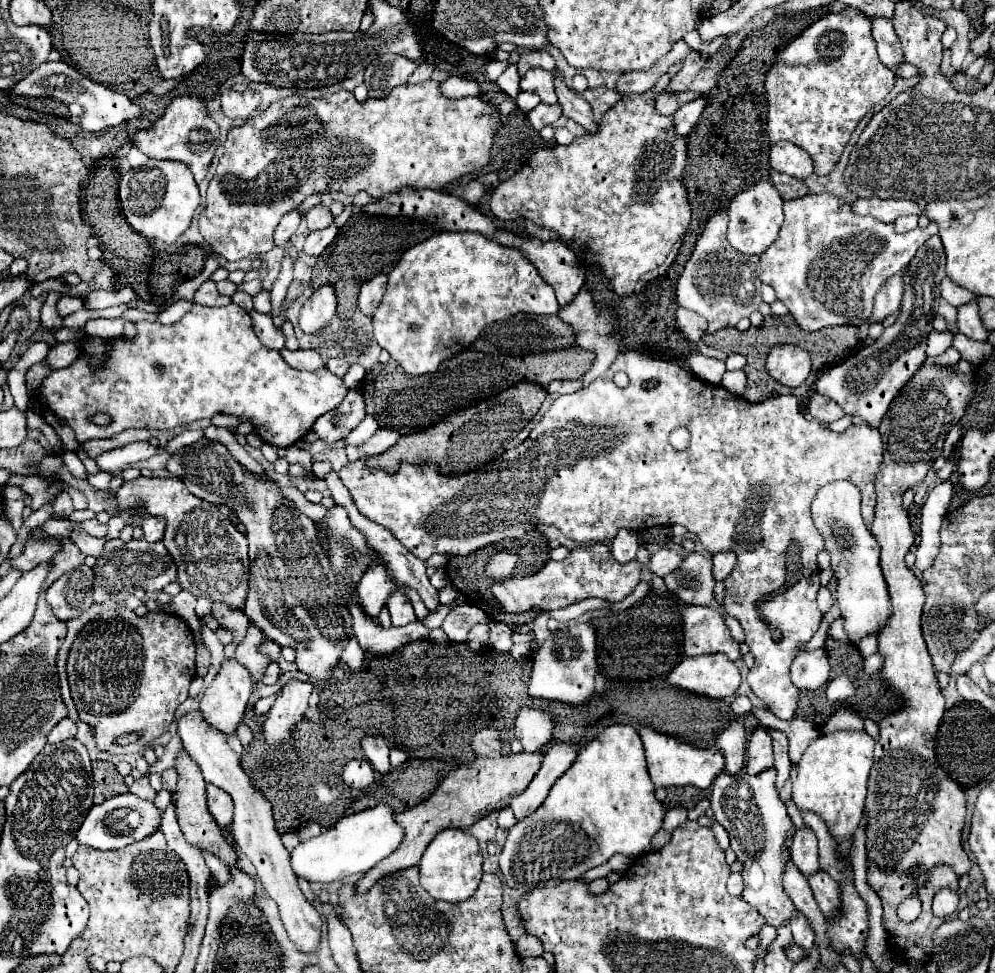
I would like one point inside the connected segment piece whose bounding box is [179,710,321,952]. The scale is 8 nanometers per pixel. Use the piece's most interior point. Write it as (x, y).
(253, 829)

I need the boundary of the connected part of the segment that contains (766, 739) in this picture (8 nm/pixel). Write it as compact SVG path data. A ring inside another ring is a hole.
M759 726L749 744L747 744L747 762L745 762L745 772L747 774L759 774L767 768L773 766L773 748L771 748L771 736L769 732Z

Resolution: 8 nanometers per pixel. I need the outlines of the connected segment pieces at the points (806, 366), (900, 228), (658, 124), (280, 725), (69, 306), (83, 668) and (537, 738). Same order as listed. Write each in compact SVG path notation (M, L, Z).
M777 344L767 354L765 370L779 384L789 386L789 388L797 388L809 376L811 356L807 350L803 350L799 346Z
M901 216L895 220L895 230L897 232L909 232L917 228L917 216Z
M649 91L623 96L621 102L603 116L595 134L583 134L569 146L539 148L531 152L527 164L493 190L489 208L501 220L525 218L557 232L583 264L597 264L611 280L613 290L619 296L627 296L635 290L637 280L645 272L651 272L665 262L667 254L691 222L691 208L683 186L685 156L685 138L675 134L671 116L657 114Z
M289 680L283 686L279 698L275 700L263 724L265 738L273 748L279 748L283 742L291 742L291 732L295 724L301 718L305 718L311 690L313 690L311 684L305 684L299 680Z
M65 296L65 298L61 298L61 300L57 302L57 314L59 314L61 318L65 318L65 316L69 316L69 314L81 310L81 308L83 308L83 300L81 300L81 298Z
M115 608L115 610L103 610L101 614L97 614L91 622L87 622L83 626L83 630L79 632L79 636L75 638L69 656L67 656L67 680L69 680L69 688L71 688L71 696L79 714L79 720L89 724L93 728L95 734L95 744L97 750L101 752L109 752L109 754L131 754L131 752L141 752L143 748L147 748L155 738L159 738L161 734L167 732L169 724L175 718L175 710L177 706L187 698L189 692L189 684L195 678L195 640L193 640L193 632L189 630L189 626L175 614L169 612L155 612L149 610L145 616L137 616L131 608Z
M521 708L515 720L515 736L527 752L543 748L553 734L555 716L537 708Z

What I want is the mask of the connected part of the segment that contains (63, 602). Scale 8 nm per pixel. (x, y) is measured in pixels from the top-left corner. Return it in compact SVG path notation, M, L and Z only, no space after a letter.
M79 566L55 580L47 590L47 602L59 620L69 620L93 606L93 570Z

